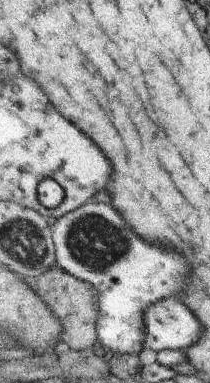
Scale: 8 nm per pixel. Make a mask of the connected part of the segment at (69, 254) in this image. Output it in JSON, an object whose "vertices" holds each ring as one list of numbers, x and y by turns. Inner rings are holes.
{"vertices":[[105,203,84,204,80,209,59,218,52,225,52,235,56,245,56,263,73,277,93,285,99,291,99,319,97,319,97,339,103,347,112,353,133,354,133,351,144,348,147,323,145,313,157,301,179,295,185,289,189,265,177,253,165,251,159,245,151,245,141,239,129,223,121,217,117,209]]}

